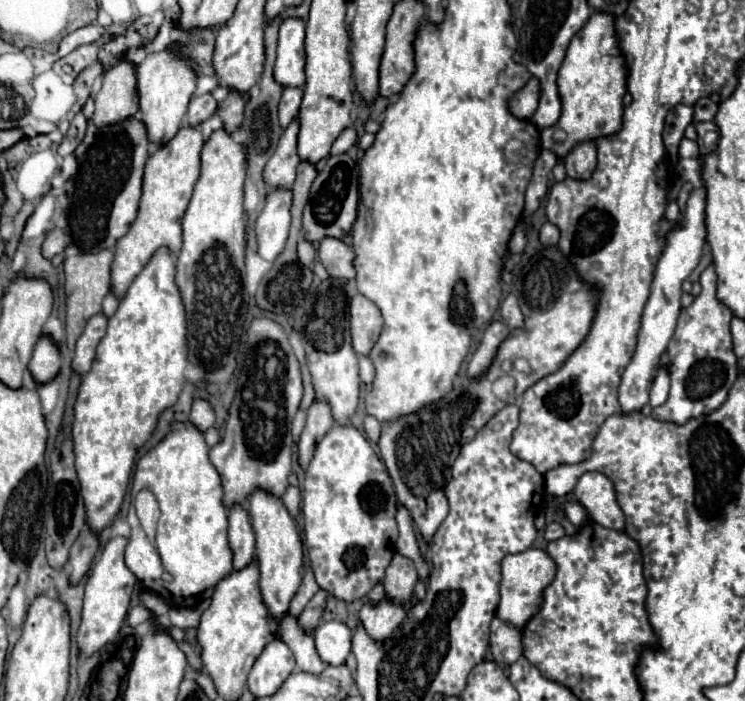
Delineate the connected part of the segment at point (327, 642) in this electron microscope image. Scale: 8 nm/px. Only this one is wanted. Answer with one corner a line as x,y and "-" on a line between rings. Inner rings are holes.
323,622
315,628
313,638
321,660
331,666
341,666
351,652
351,630
343,622

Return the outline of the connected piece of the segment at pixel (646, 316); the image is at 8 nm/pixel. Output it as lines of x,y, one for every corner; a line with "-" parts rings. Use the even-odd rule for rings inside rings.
699,188
699,190
691,192
687,210
683,214
679,228
675,228
667,234
667,246
655,266
655,278
653,278
653,286
651,286
651,296
645,304
637,350
631,358
631,364
623,372
621,386
619,386
619,404
621,404
623,412
641,410
649,402
649,390
651,390
651,384
653,384
657,368
659,368
659,358
665,352
665,348
673,336
673,330
677,326
677,316
681,312
681,294
683,294
681,284
697,266
697,262
701,258
703,242
705,242
705,190

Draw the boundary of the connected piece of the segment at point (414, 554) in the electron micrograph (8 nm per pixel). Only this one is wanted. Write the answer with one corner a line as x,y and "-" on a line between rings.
397,504
397,516
395,516
397,524
399,524
399,538
395,542
395,548
399,554
407,556
413,560
413,564
417,566
417,572
423,580
429,578
431,574
431,568
429,564
423,560
421,556
421,550
419,550
419,544
417,544
417,538
415,538
415,524
413,524
413,518
409,514
409,510
403,506
403,504

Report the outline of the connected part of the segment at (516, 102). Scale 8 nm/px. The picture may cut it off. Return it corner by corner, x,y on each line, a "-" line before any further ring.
531,76
531,80
519,90
519,94
515,94
515,98
511,98
509,102
509,108
511,112
525,120
525,118
531,118
537,110
537,104
539,104
539,96
541,96
541,86
539,86
539,80
535,76

